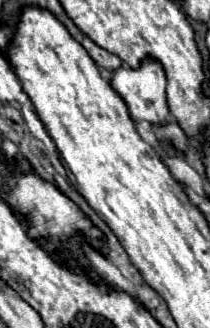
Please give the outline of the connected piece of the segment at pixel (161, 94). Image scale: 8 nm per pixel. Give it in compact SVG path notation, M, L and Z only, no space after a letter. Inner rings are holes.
M145 60L137 70L119 68L111 76L111 86L125 100L133 120L147 120L155 126L167 124L167 80L159 62Z

